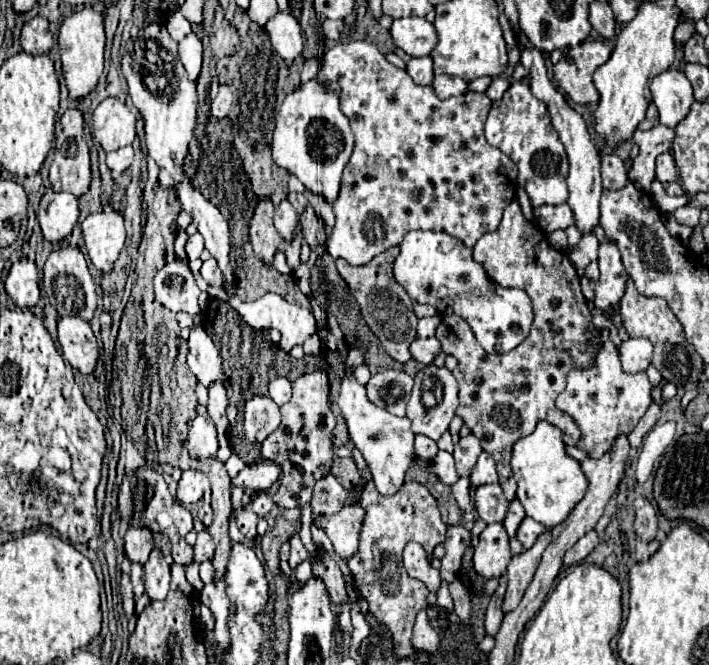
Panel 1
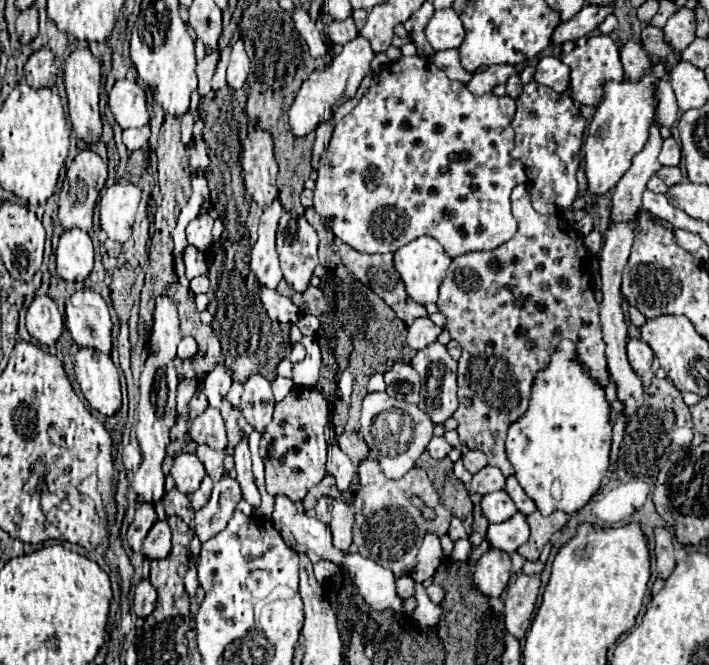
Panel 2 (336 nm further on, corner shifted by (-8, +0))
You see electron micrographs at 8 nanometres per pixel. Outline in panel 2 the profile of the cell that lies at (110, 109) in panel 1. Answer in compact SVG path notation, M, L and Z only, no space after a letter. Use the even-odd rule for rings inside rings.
M116 80L110 90L110 110L122 128L140 128L148 124L148 102L144 88L134 80Z

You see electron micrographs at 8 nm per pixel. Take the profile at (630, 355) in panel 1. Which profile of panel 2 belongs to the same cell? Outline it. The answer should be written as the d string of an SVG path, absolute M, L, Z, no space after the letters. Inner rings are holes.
M632 338L632 340L628 340L626 350L628 350L628 362L630 362L632 370L634 370L638 376L642 376L644 372L650 370L654 352L652 352L652 348L650 348L646 342Z

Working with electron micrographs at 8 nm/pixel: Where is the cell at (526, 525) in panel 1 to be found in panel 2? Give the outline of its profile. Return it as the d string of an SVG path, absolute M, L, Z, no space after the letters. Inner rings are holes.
M516 514L506 522L500 524L490 524L486 530L486 540L490 548L498 548L502 552L516 552L518 546L528 542L530 538L530 528L524 520L524 514Z

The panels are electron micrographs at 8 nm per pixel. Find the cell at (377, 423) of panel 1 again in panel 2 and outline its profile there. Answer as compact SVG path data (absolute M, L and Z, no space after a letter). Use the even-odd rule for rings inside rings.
M374 392L364 398L360 426L360 434L370 448L370 456L380 462L382 472L392 480L402 478L416 464L416 460L428 446L434 430L434 424L428 414L422 412L416 404L392 400L386 392Z

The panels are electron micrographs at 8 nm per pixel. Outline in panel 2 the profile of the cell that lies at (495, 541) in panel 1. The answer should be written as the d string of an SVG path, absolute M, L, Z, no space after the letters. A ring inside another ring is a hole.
M490 548L474 566L474 584L488 598L500 596L510 582L510 570L510 556L502 550Z

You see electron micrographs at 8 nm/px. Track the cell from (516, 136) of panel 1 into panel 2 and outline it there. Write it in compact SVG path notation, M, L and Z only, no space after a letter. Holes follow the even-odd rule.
M530 82L516 100L516 116L512 120L516 130L516 146L512 158L522 160L528 176L528 192L532 196L532 206L538 214L560 216L572 206L578 194L576 170L580 164L580 146L584 138L586 120L580 108L568 94L560 94L548 86Z

